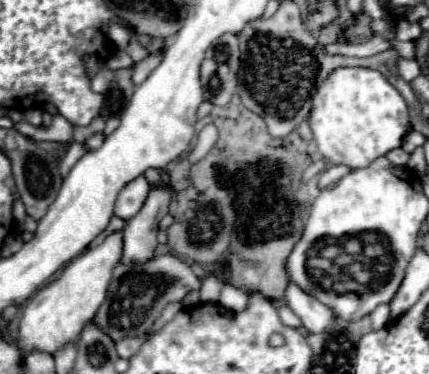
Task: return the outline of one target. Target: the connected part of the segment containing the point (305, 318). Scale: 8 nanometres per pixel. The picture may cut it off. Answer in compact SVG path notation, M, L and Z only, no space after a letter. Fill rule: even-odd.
M289 285L285 297L287 305L299 315L309 333L327 331L327 327L331 327L331 319L335 319L335 313L327 305L319 303L315 297L303 293L297 285Z

